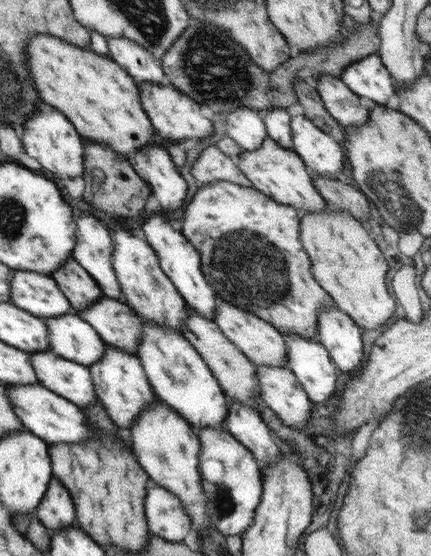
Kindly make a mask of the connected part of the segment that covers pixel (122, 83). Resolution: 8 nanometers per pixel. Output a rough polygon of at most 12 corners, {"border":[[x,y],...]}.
{"border":[[34,36],[38,96],[125,157],[154,142],[110,56]]}

